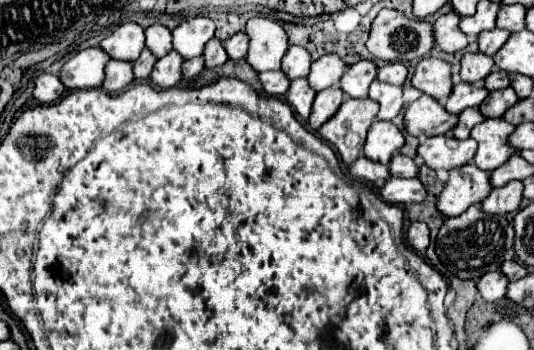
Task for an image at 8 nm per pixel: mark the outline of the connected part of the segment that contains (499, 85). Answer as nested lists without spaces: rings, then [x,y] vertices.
[[[491,71],[487,77],[485,77],[485,89],[487,91],[497,91],[497,89],[505,89],[509,87],[509,77],[505,71]]]

